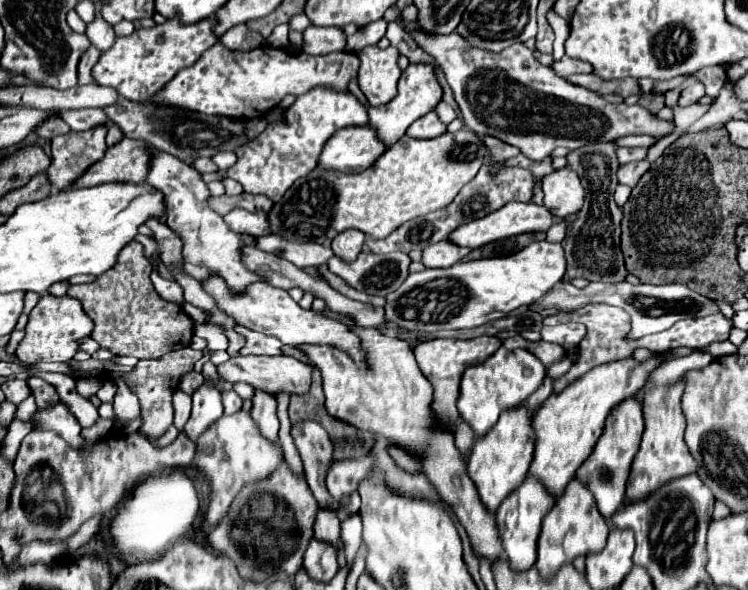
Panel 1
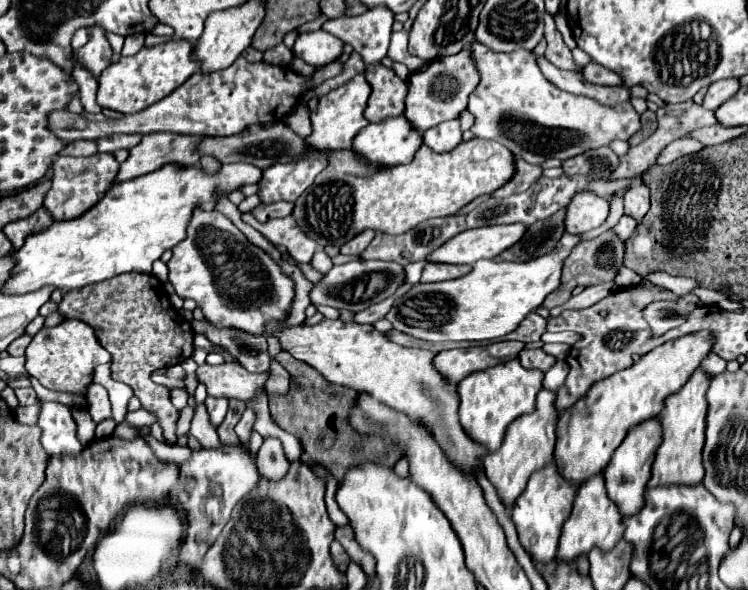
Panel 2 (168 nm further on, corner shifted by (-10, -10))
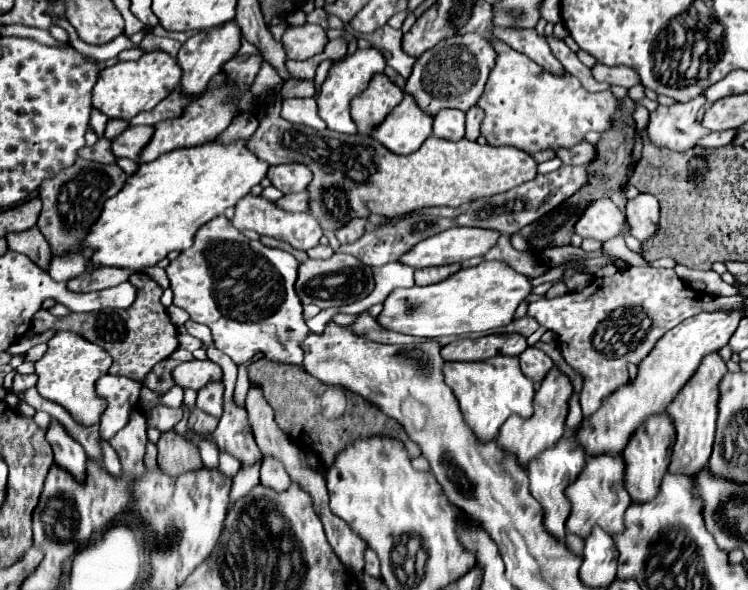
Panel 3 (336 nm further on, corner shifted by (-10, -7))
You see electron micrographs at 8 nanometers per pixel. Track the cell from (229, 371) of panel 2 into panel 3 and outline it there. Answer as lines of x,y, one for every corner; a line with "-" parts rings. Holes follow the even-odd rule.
192,360
182,362
174,368
174,380
182,388
200,390
210,382
222,382
222,368
212,360

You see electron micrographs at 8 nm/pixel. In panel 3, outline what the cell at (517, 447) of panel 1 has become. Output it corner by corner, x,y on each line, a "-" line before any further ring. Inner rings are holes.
552,368
548,376
542,380
542,386
534,394
534,414
530,418
520,418
520,416
510,416
504,426
500,428
500,434
496,438
498,446
504,452
510,452
518,458
518,464
522,468
528,468
530,460
540,456
544,450
554,448
560,436
564,434
564,420
568,414
568,398
572,394
572,384
566,374
560,370

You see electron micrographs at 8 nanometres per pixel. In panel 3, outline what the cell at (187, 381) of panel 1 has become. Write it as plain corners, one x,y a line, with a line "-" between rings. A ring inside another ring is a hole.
220,452
220,466
218,466
224,474
228,474
228,476
234,476
238,470
240,470
240,462
232,456
232,454
228,454
228,452

